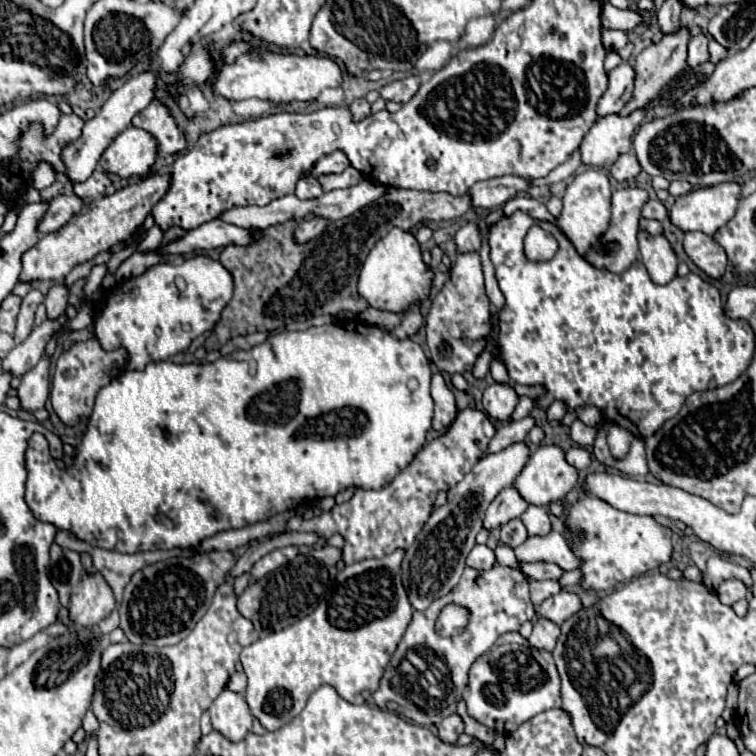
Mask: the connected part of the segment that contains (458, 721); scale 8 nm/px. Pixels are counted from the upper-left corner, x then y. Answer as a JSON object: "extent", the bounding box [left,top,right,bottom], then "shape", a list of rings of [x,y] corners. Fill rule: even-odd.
{"extent":[438,714,464,744],"shape":[[[450,714],[448,718],[444,718],[444,722],[438,724],[438,736],[446,744],[454,744],[462,732],[464,732],[464,722],[458,714]]]}

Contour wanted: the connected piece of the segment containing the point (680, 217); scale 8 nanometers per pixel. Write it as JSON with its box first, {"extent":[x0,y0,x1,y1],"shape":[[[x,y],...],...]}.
{"extent":[670,182,742,234],"shape":[[[722,182],[710,188],[698,188],[684,196],[678,196],[670,220],[684,232],[700,230],[714,234],[736,212],[742,186],[738,182]]]}

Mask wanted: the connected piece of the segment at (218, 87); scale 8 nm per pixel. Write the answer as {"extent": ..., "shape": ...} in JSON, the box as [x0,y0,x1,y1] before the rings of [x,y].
{"extent":[214,42,342,104],"shape":[[[236,42],[224,48],[224,66],[216,76],[214,92],[228,100],[262,98],[280,104],[314,100],[324,88],[338,88],[342,82],[340,68],[326,56],[294,56],[288,52],[262,52],[246,42]]]}

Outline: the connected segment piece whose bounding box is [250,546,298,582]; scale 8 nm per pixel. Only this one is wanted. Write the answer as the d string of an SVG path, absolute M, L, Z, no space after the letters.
M286 546L286 548L276 548L276 550L272 550L270 554L266 554L264 558L260 558L260 560L252 566L252 572L250 572L250 574L252 574L252 582L256 582L256 580L260 580L262 576L266 576L268 572L284 566L286 562L290 562L292 558L296 558L296 554L298 554L298 548L296 548L296 546Z

